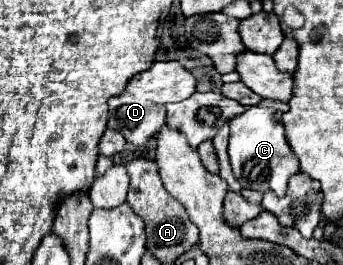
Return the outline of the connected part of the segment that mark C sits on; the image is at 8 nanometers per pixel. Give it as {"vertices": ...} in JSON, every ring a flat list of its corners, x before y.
{"vertices":[[250,106,246,112,230,120,228,156,232,172,242,188,260,192,274,190,278,196,284,196,290,176,300,170,298,158,292,154,284,138,284,126,276,120,276,110,268,110,268,106]]}

